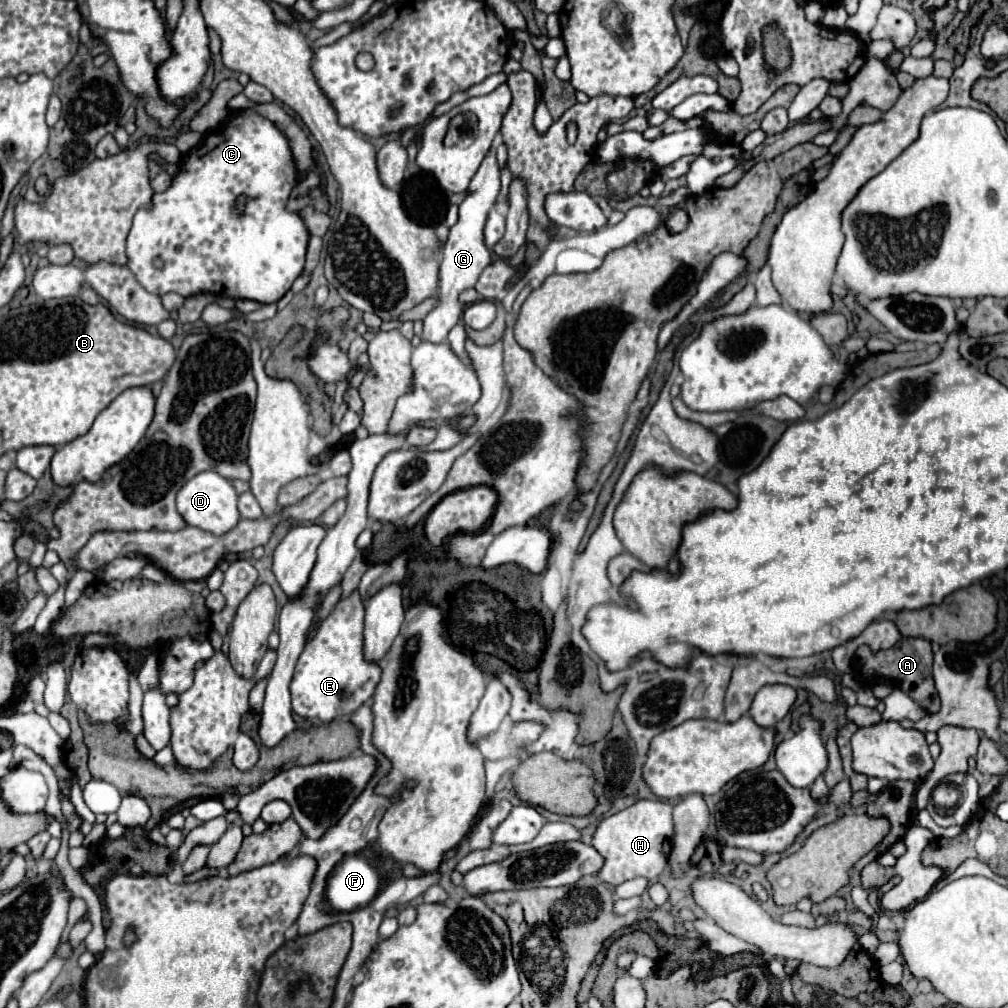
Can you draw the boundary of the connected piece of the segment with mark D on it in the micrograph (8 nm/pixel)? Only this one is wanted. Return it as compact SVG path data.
M207 470L191 478L177 494L177 510L185 518L189 526L197 526L205 532L213 532L213 536L223 536L231 528L237 526L241 520L241 514L237 512L237 492L231 484L231 480L223 478L221 474Z

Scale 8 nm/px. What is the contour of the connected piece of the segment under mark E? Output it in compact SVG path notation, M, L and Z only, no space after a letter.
M353 590L347 598L341 598L333 612L321 622L319 636L307 642L303 654L297 660L295 674L291 680L293 712L311 720L331 722L335 718L345 718L355 712L363 702L367 702L379 680L381 666L377 662L365 660L363 646L363 612L365 602L359 590Z

